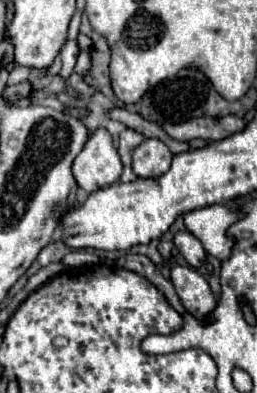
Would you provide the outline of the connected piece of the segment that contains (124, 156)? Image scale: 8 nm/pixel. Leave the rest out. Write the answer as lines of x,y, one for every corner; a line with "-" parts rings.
127,128
125,132
121,132
119,136
119,156
123,164
131,164
131,152
145,140
143,134

